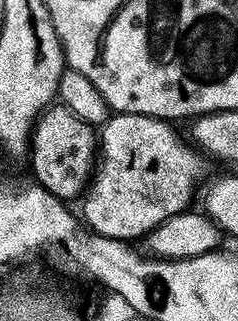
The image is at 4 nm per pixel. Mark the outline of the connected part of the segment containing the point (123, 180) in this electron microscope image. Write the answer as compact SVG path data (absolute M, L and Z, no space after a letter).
M115 113L103 122L97 137L97 164L81 197L82 220L91 233L131 243L134 237L146 238L165 219L188 212L195 184L204 180L205 157L185 137L183 142L175 129L162 117L136 113Z

